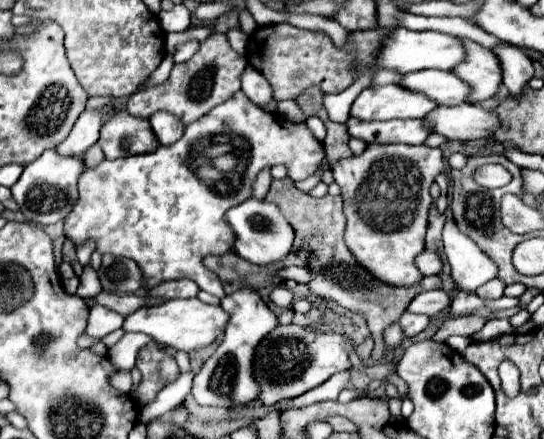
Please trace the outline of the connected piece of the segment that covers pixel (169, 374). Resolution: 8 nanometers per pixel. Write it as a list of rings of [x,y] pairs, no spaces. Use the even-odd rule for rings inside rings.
[[[150,343],[144,349],[140,349],[136,367],[142,371],[142,381],[136,387],[136,399],[142,401],[142,405],[148,405],[154,401],[156,393],[172,383],[178,377],[178,365],[172,357],[168,357],[158,343]]]

